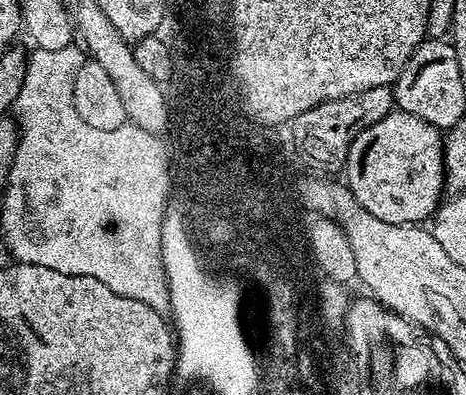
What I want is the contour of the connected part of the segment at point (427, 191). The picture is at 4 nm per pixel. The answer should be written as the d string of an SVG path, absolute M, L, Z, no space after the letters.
M392 110L381 122L373 122L369 130L361 130L347 151L345 165L345 187L351 191L353 198L373 218L381 218L381 222L390 224L419 224L430 217L441 203L445 192L443 175L443 142L445 136L440 129L429 122L417 118L408 112Z

